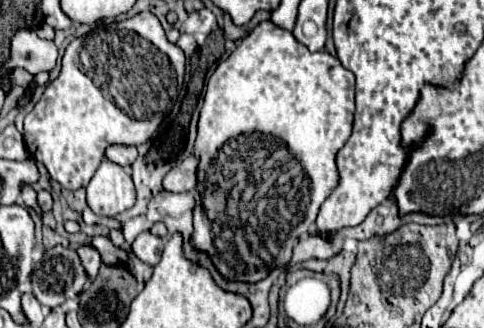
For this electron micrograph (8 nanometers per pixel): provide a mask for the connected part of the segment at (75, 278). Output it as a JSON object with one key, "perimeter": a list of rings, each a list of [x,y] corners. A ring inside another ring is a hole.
{"perimeter":[[[65,246],[47,250],[31,276],[33,294],[47,308],[59,306],[65,298],[75,298],[87,280],[77,252]]]}

